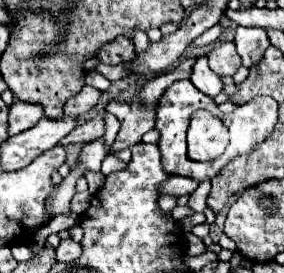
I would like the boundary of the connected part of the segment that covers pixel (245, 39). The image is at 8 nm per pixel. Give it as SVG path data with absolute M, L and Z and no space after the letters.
M238 27L236 29L236 37L234 37L234 45L238 55L242 57L242 65L250 67L256 61L260 61L260 57L264 55L268 43L266 31L260 27Z

